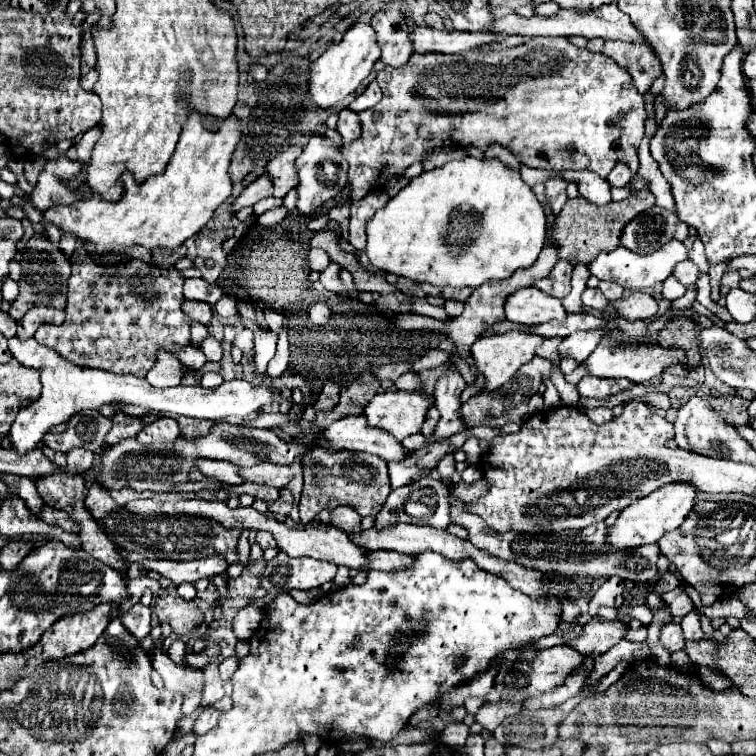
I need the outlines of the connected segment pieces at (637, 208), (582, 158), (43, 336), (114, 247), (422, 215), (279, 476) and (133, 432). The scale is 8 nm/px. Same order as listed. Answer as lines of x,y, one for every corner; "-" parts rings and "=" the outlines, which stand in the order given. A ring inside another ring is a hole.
641,180
635,184
635,190
637,190
637,194
631,196
629,200
611,202
607,206
589,204
581,196
567,200
565,208
561,210
561,216
557,216
555,226
553,226
553,244
559,250
557,258
569,260
573,266
577,266
577,264
589,266
601,252
609,252
609,250
617,248
619,236
621,236
621,230
625,228
625,224
655,204
655,196
643,186
=
537,36
537,38
529,38
525,44
515,46
515,48
505,48
499,52
483,52
483,50
467,50
467,52
459,52
459,54
413,54
409,58
409,62
401,68
389,68
385,66
379,74
377,74
377,84
383,90
383,100
369,110
359,112
359,124
361,124
361,136
357,140
353,140
351,144
343,144
341,146
341,154
349,164
349,186
351,186
351,198
353,200
361,200
365,198
369,192
379,190
387,184
389,178
393,176
401,176
411,164
415,162
423,162
429,154
433,154
437,148
445,148
445,146
459,146
459,148
467,148
469,144
479,148
479,150
487,150
487,146
491,144
501,144
505,146
513,156
517,156
517,160
529,168
541,168
541,170
591,170
599,176
607,176
611,172
611,168
617,162
625,162
631,170
631,174
637,172
639,168
639,158
637,158
637,148
645,136
645,120
647,120
647,112
645,112
645,102
643,96
637,92
637,88
633,88
633,82
629,80
629,76
625,74
623,68
617,68
617,64
613,64
613,60
609,60
609,56
605,54
597,54
597,52
589,52
585,48
577,48
573,46
567,38
551,38
551,36
=
87,254
85,262
71,262
71,278
67,292
67,308
65,322
61,326
43,324
35,332
35,340
39,344
57,348
61,356
79,364
79,366
95,366
101,370
109,370
115,374
135,374
145,376
153,364
157,362
157,352
167,350
173,352
175,346
189,346
189,318
181,312
183,302
183,274
179,270
157,270
149,262
143,260
127,260
121,264
117,276
105,276
105,268
95,264
=
191,114
189,120
183,126
179,144
175,148
175,154
171,156
167,170
159,176
149,176
149,180
145,180
145,184
137,184
133,180
133,176
125,174
123,176
123,184
125,184
125,196
119,202
105,202
105,200
97,200
97,196
93,196
91,200
81,200
77,204
71,206
57,206
57,208
49,208
49,212
43,214
43,222
53,222
59,230
63,232
71,232
73,236
77,236
81,242
89,244
87,252
89,254
125,254
131,246
139,244
145,246
149,252
153,252
155,248
179,248
185,240
193,238
213,216
215,208
221,206
229,194
231,194
231,180
229,180
229,160
231,154
241,138
241,130
239,130
239,120
229,116
225,120
217,120
219,130
207,132
203,126
205,118
199,114
=
467,156
463,160
447,162
441,168
423,172
421,176
413,178
399,194
395,194
387,202
387,206
383,206
381,210
377,210
375,216
367,224
367,248
365,248
365,252
369,256
371,266
377,268
377,270
381,270
381,272
391,272
391,274
409,278
409,280
419,282
419,284
421,282
429,282
429,284
441,286
441,288
443,286
453,286
453,288
465,288
465,286
479,288
481,284
485,284
489,280
505,280
505,278
509,278
519,268
529,268
533,264
533,260
537,260
539,252
543,250
545,236
547,236
547,218
545,218
545,212
543,212
543,206
535,198
535,194
531,192
531,188
521,180
519,172
513,172
503,162
499,162
497,158
483,158
483,160
479,160
479,158
=
257,464
253,468
239,468
239,472
255,484
265,484
273,488
283,488
293,480
293,472
289,466
277,464
=
125,416
123,422
119,420
113,420
113,428
109,430
109,434
105,436
105,444
107,446
113,446
115,442
119,440
125,440
125,438
135,438
147,424
137,420
137,418
131,418
131,416
-
139,426
139,428
137,428

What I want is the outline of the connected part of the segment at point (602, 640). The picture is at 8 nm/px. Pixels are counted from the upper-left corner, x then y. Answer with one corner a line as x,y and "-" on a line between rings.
593,616
581,630
581,634
571,642
571,646
581,654
603,654
621,638
625,638
629,626
621,622
609,622
601,616

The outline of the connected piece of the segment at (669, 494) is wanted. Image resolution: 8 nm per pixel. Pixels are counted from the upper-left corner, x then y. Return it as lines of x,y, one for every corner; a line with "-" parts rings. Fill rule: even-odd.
667,484
655,492
651,492
645,498
639,498
631,502
615,520
613,526
607,528
605,542
611,550
627,550
627,548
637,548
645,544
655,544
665,532
681,526
685,516
693,508
693,498
695,498
695,488
689,488
689,484

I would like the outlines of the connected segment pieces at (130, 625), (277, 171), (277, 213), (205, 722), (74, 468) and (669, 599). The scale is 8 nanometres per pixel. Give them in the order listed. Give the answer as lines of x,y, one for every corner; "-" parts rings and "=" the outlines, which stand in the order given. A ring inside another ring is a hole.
143,604
131,606
125,612
125,616
121,618
121,624
125,624
129,634
133,634
137,640
143,640
145,636
149,636
149,632
151,632
149,622
151,622
151,608
143,606
=
293,146
267,164
267,174
273,182
273,196
275,198
283,198
291,188
297,186
295,160
299,154
301,154
301,148
=
283,206
269,210
258,217
257,221
260,225
266,227
273,227
277,223
282,222
283,218
287,216
288,211
=
203,708
201,714
199,714
199,718
195,720
195,726
193,726
195,736
201,736
201,734
209,732
209,730
217,724
219,714
221,714
221,712
217,712
217,710
213,710
213,708
=
73,448
67,454
65,468
69,468
71,472
77,472
77,474
83,474
83,472
87,472
93,466
93,460
95,460
93,452
89,452
85,448
=
675,588
675,590
661,594
661,600
667,604
667,608
673,616
687,616
695,608
683,588

